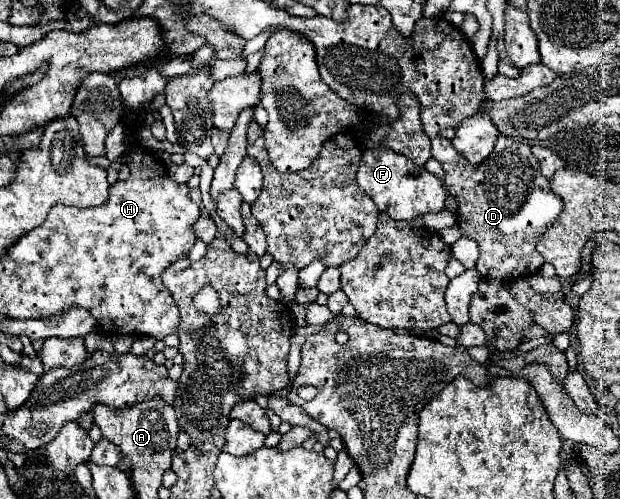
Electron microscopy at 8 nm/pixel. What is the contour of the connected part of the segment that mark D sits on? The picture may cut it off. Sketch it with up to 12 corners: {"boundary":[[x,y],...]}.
{"boundary":[[499,136],[471,166],[451,140],[431,154],[479,246],[483,278],[517,280],[563,212],[531,146]]}

